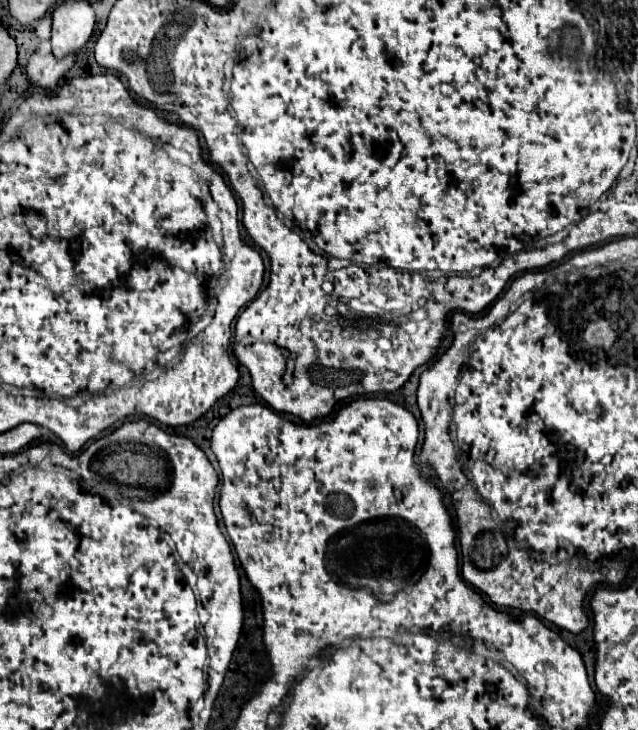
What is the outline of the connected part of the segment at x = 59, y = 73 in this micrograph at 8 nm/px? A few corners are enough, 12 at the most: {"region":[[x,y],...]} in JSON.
{"region":[[32,54],[30,86],[54,90],[72,68],[74,56],[56,60]]}

